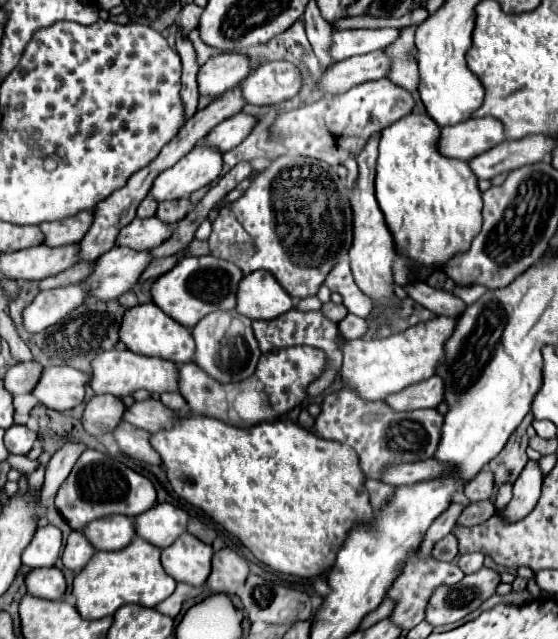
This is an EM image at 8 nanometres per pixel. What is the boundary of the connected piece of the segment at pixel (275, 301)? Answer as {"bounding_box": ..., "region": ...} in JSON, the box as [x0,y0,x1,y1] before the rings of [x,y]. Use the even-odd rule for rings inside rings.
{"bounding_box":[235,270,293,320],"region":[[[267,270],[243,276],[237,288],[235,310],[251,320],[273,320],[293,308],[293,298]]]}

